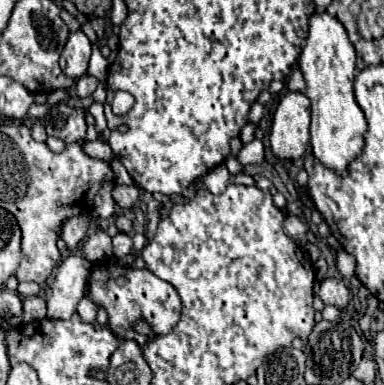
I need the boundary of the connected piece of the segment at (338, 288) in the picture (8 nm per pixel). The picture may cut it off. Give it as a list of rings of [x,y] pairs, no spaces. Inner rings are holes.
[[[341,276],[325,278],[325,280],[321,282],[319,298],[321,298],[325,304],[331,304],[331,306],[335,306],[335,308],[347,308],[347,304],[349,304],[349,288],[347,288],[345,282],[341,280]]]

